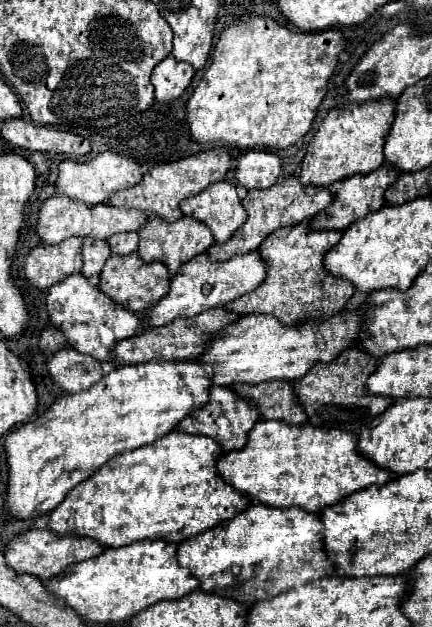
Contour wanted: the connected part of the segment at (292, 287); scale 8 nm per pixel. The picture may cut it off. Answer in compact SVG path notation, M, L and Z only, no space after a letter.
M304 224L286 226L272 232L258 248L258 254L262 256L268 268L266 280L256 290L226 304L224 310L234 312L238 316L272 314L284 326L298 326L306 320L324 322L336 316L352 296L354 286L344 278L328 274L322 264L322 258L326 250L330 250L340 240L340 236L342 230L308 230L308 226Z

